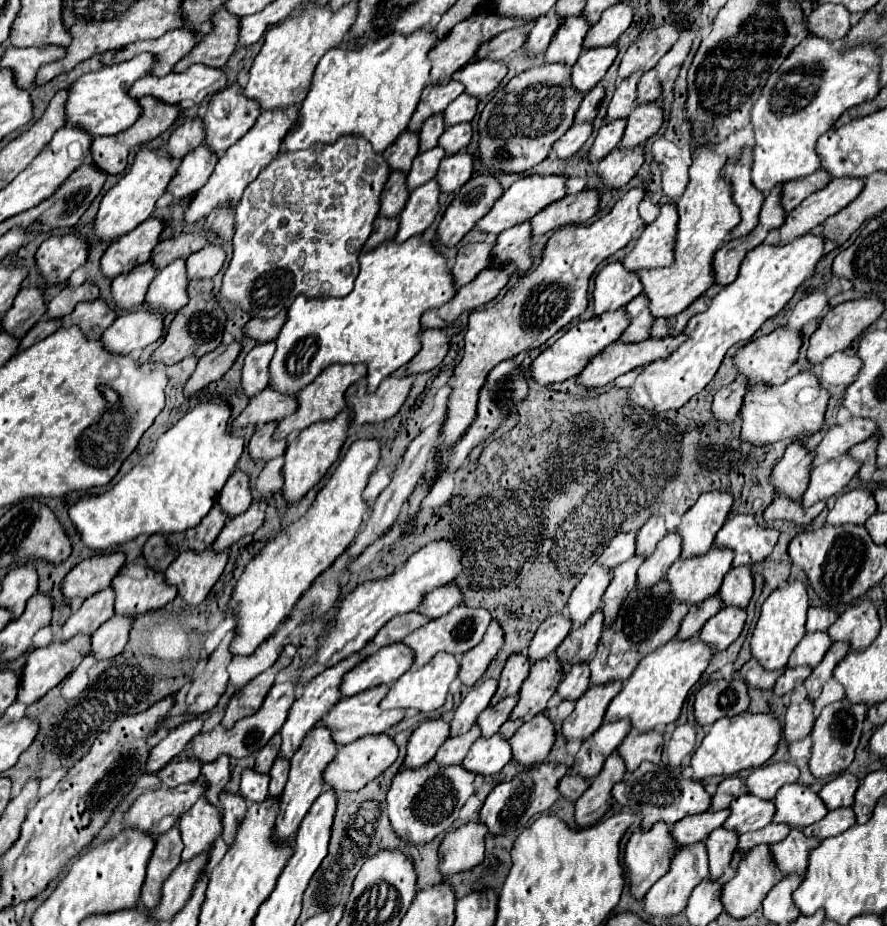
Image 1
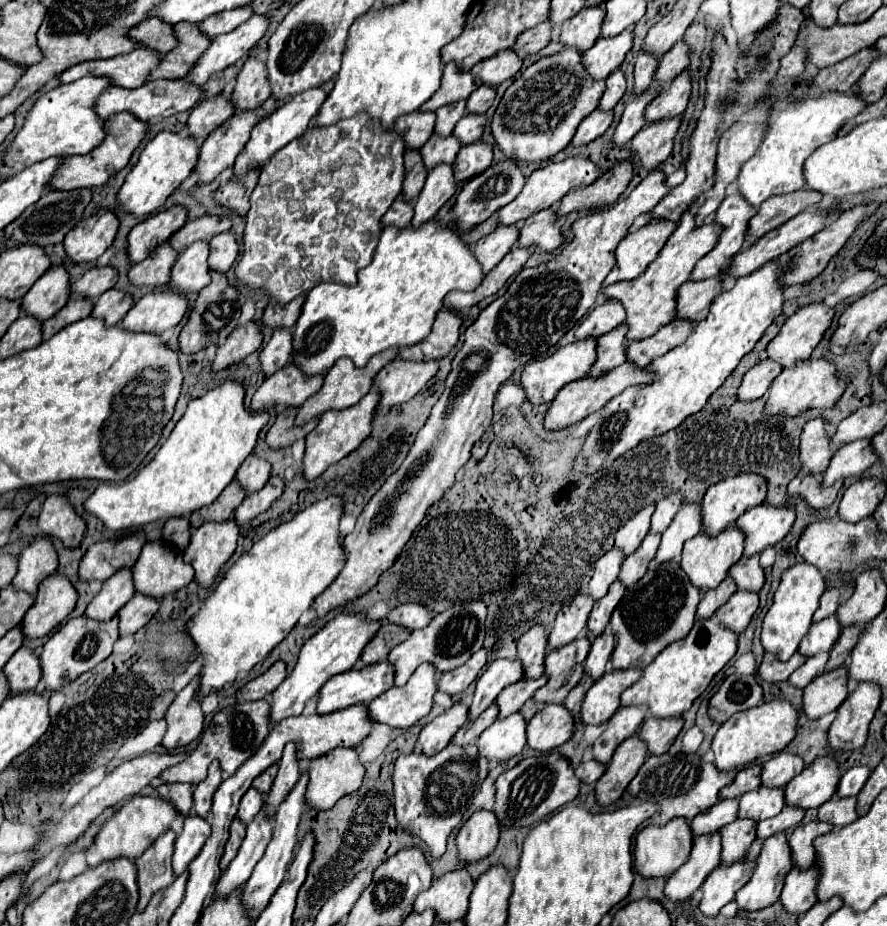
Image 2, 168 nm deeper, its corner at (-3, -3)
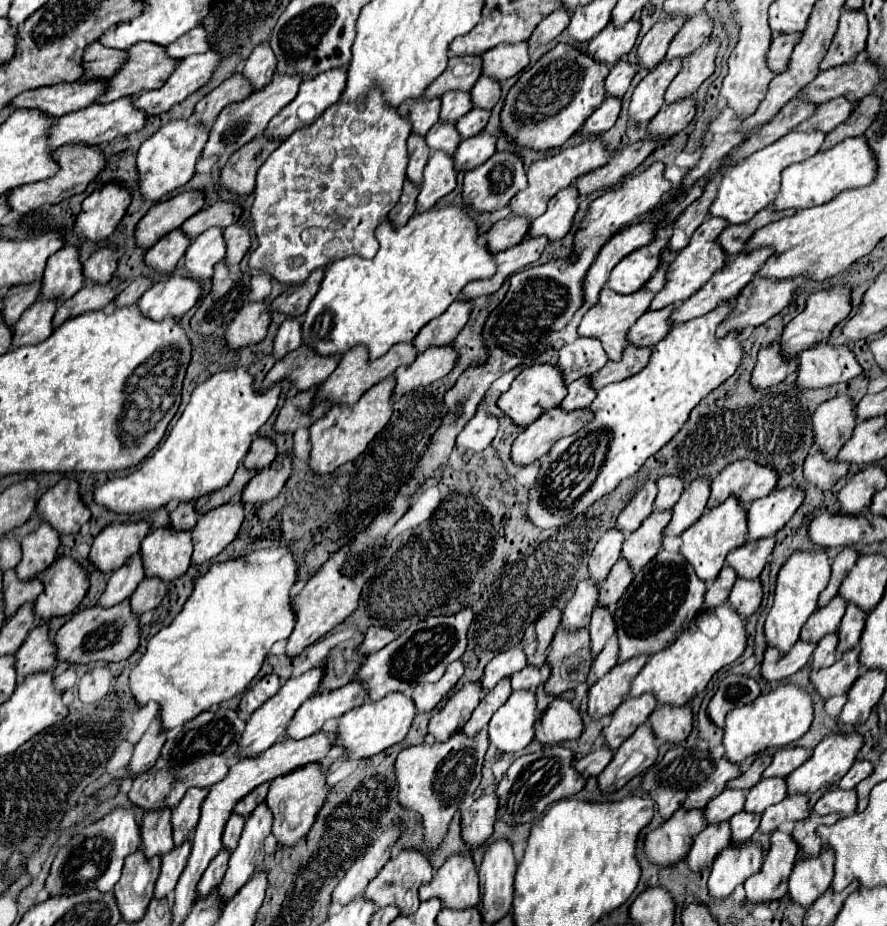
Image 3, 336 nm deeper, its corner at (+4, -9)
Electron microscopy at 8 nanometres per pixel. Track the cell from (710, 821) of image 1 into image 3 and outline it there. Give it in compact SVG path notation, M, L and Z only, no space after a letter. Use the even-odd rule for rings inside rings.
M725 789L713 801L709 801L709 805L705 807L707 821L709 823L729 821L735 813L743 811L745 797L747 797L747 791L743 791L743 789Z

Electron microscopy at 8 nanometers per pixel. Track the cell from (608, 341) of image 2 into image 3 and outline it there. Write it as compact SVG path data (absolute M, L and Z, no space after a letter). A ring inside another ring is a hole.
M581 377L581 381L573 381L573 385L567 385L567 391L569 393L561 403L561 409L565 409L565 411L587 409L597 395L589 385L589 377Z

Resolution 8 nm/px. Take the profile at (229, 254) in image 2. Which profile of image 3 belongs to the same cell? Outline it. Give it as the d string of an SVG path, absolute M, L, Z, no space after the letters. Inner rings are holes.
M241 223L229 225L223 233L225 233L225 241L227 241L227 263L239 265L243 255L251 247L251 233Z

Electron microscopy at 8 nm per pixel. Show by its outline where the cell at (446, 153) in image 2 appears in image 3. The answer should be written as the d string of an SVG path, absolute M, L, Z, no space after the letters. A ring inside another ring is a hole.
M439 119L433 125L433 129L429 129L429 133L425 135L425 141L427 141L431 153L445 151L445 153L453 155L455 149L457 149L457 145L459 145L459 141L461 141L461 137L459 137L459 133L455 129L455 123Z

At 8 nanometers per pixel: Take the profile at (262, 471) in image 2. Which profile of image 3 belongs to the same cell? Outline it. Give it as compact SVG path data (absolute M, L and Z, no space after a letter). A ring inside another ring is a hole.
M255 437L253 445L249 449L249 457L245 457L245 467L247 469L263 469L271 465L271 461L277 455L275 441L269 437Z

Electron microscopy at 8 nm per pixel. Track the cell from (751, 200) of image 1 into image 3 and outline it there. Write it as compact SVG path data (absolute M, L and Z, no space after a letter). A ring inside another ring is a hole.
M709 217L707 221L703 221L703 225L693 233L689 245L675 255L675 259L669 263L669 271L665 275L665 285L663 289L655 295L655 299L649 305L649 311L655 309L663 309L667 305L675 305L681 303L685 299L689 299L693 293L697 293L701 289L701 285L705 285L709 281L709 277L719 271L725 265L725 253L723 249L715 243L715 239L719 237L719 233L725 229L725 221L713 221L713 217Z

